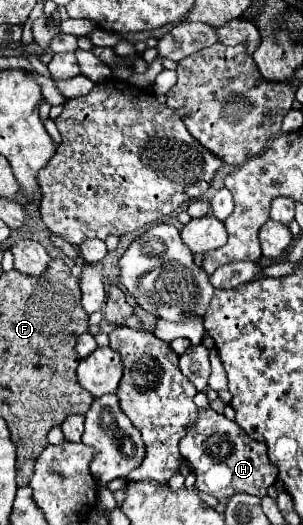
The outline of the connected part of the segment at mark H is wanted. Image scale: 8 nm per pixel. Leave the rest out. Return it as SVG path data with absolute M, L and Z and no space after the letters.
M212 408L198 410L196 424L180 440L180 454L196 474L196 488L216 498L230 498L238 492L264 498L268 486L274 484L278 476L276 466L268 460L264 442L250 440L250 436L234 420L228 420Z

